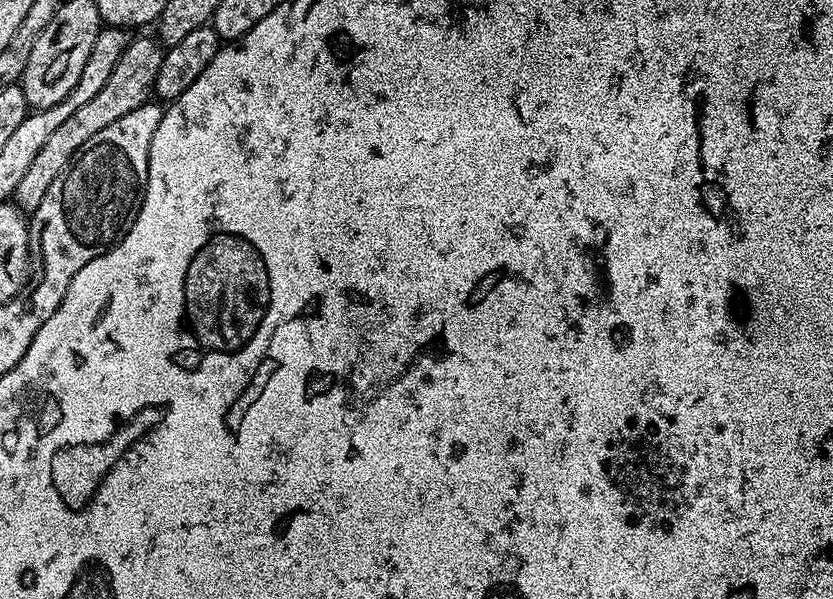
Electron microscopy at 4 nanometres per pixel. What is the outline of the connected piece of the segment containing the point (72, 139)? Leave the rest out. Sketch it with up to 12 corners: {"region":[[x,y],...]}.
{"region":[[129,39],[106,86],[78,106],[16,187],[36,211],[50,182],[98,130],[149,103],[165,53]]}

